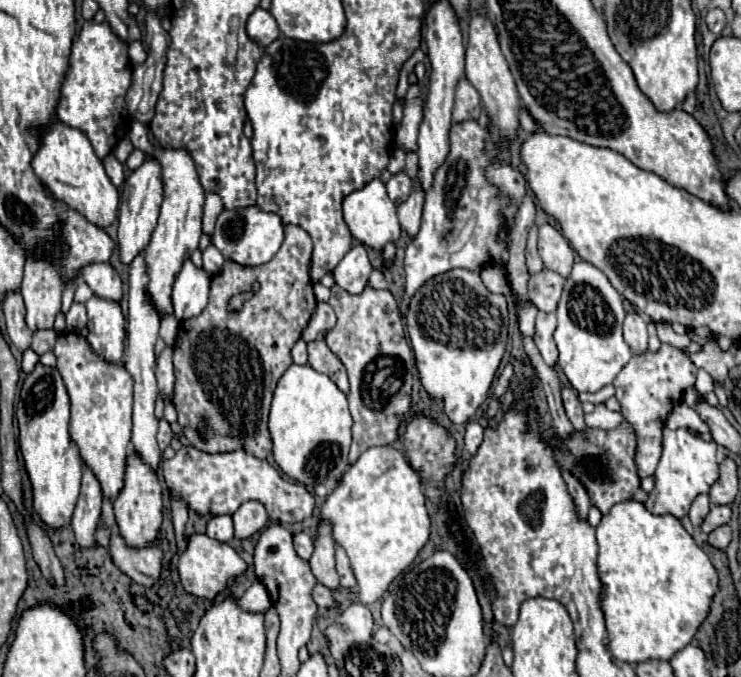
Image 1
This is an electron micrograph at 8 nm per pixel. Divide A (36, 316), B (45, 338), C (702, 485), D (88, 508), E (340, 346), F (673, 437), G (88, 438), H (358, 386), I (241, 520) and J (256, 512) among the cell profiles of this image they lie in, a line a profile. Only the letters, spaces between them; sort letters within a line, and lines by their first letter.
A
B
C F
D
E H
G
I J

